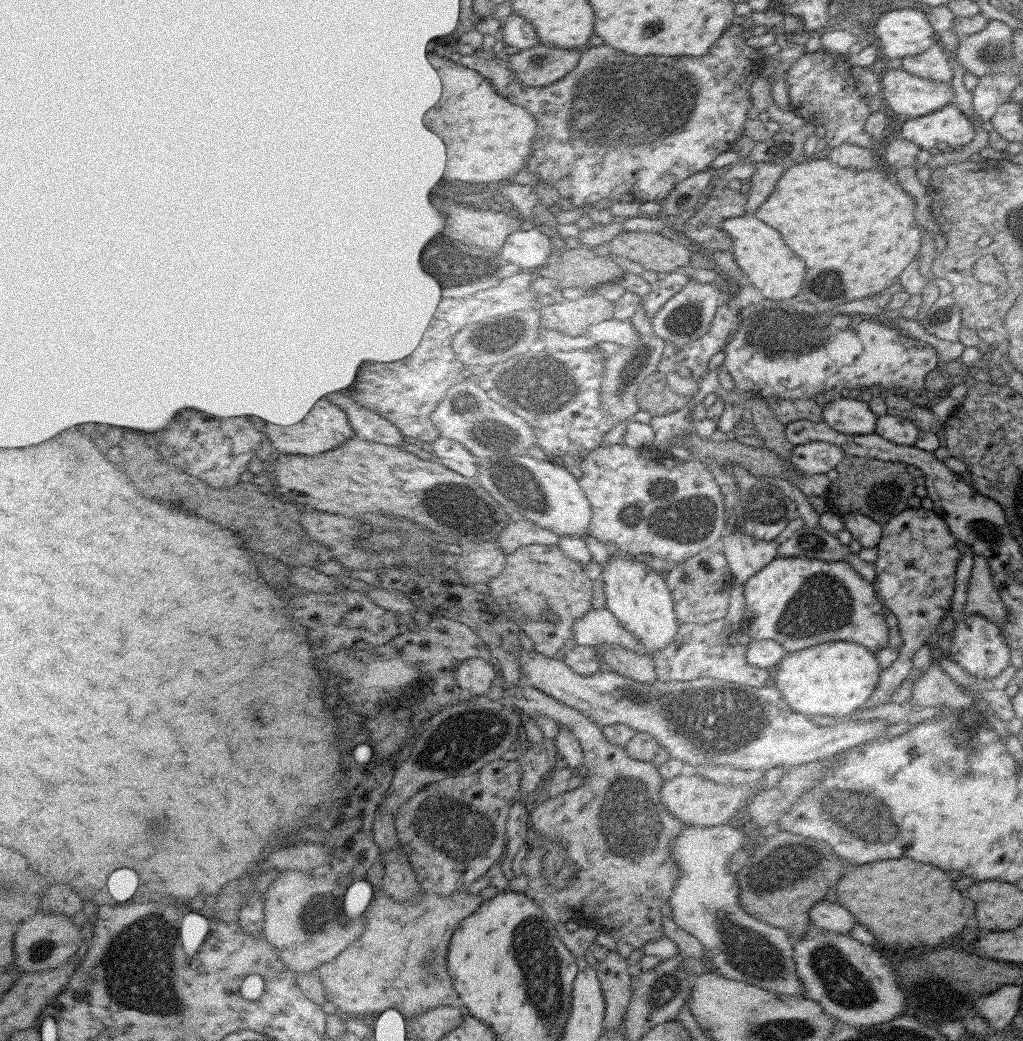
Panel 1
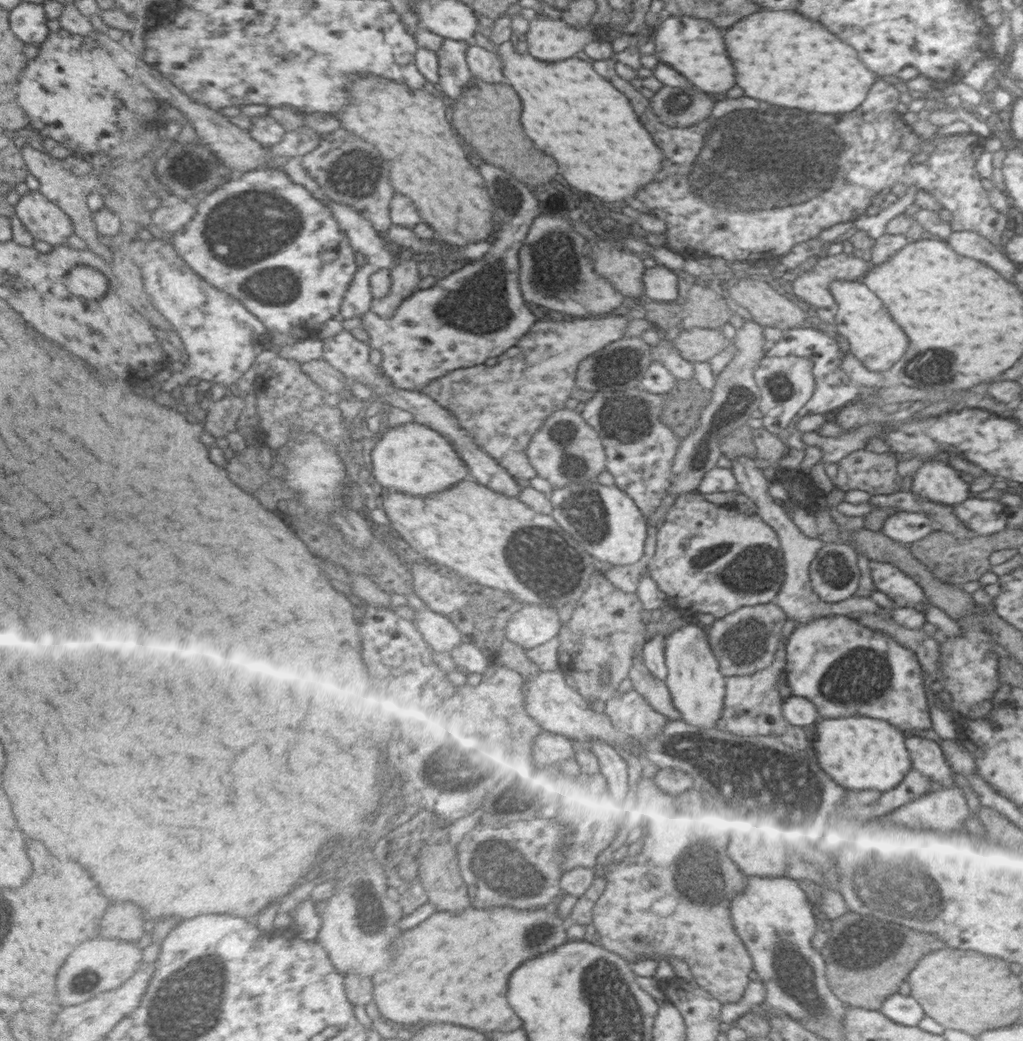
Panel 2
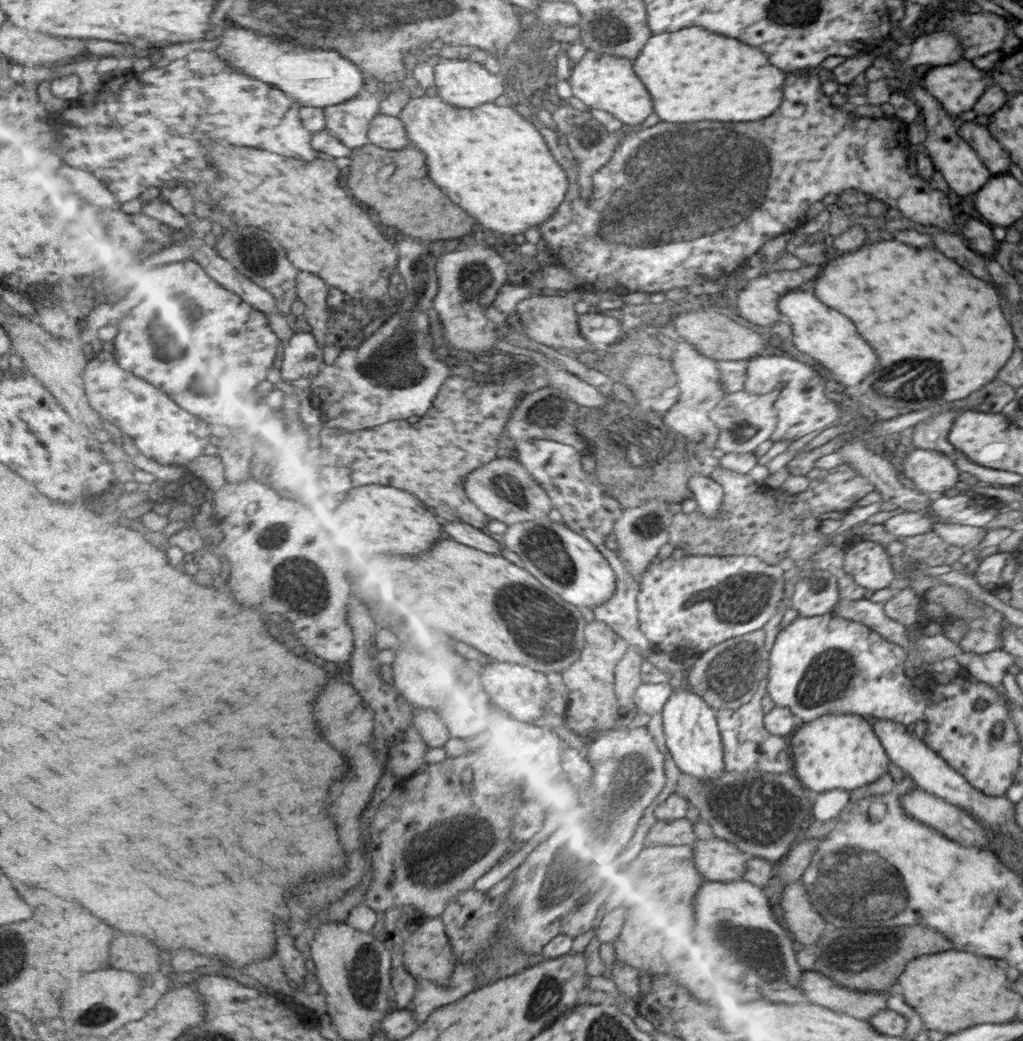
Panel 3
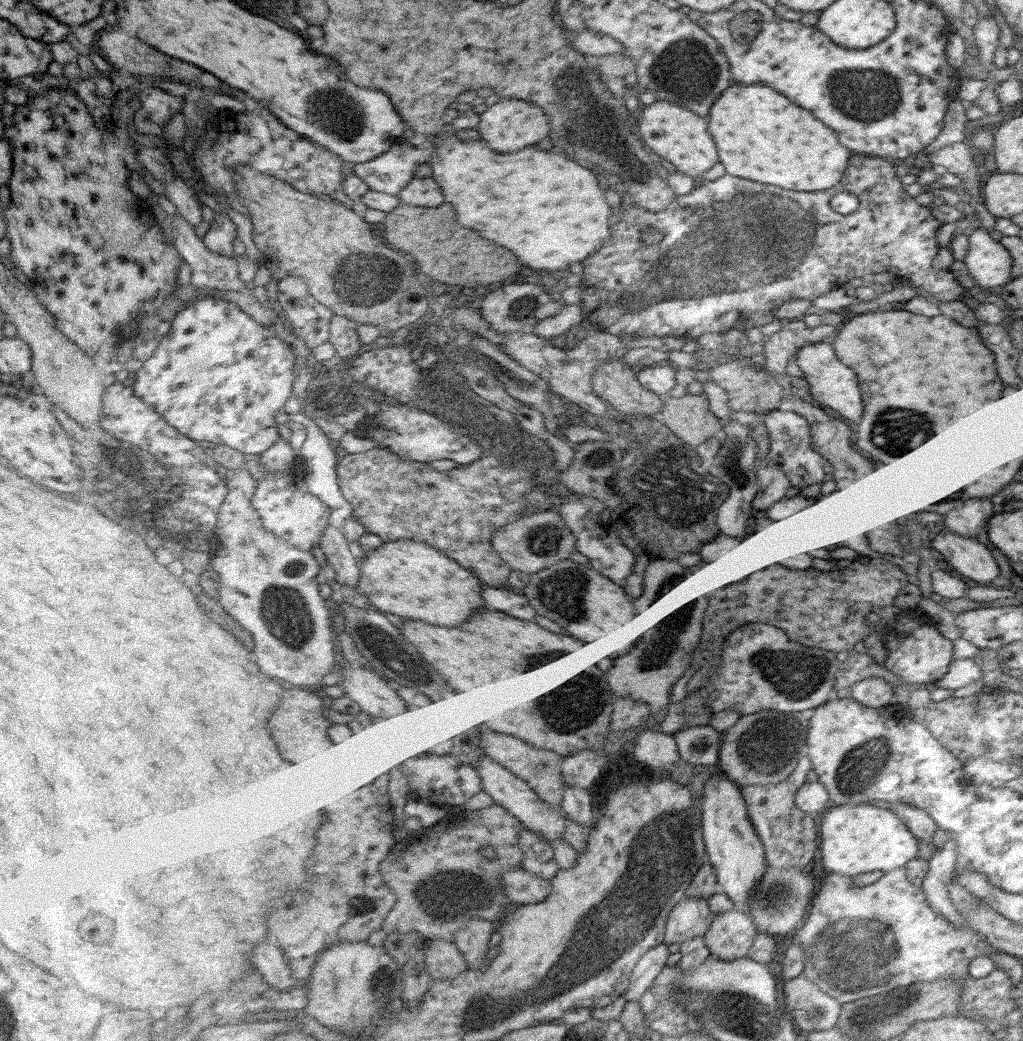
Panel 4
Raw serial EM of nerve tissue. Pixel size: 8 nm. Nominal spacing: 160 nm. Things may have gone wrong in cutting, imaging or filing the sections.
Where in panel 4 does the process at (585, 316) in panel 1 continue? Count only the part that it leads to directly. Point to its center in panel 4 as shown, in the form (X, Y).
(691, 417)

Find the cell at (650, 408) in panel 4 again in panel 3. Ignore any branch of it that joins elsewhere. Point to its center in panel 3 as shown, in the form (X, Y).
(550, 320)

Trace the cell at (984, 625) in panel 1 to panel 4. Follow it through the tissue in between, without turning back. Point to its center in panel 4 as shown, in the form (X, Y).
(871, 755)

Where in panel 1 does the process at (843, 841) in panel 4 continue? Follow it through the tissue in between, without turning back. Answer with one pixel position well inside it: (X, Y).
(832, 679)

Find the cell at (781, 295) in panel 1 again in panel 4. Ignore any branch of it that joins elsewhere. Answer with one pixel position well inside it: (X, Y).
(834, 385)

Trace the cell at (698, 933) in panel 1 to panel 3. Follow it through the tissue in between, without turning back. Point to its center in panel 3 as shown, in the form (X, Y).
(734, 918)

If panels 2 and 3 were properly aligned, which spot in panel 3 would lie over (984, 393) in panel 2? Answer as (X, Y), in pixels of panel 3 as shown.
(980, 400)

